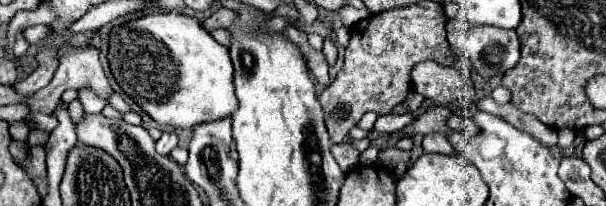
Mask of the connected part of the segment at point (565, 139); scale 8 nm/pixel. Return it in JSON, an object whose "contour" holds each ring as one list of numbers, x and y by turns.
{"contour":[[560,129,558,131,558,143,560,143,560,147,564,149,564,155,566,157,572,157,574,155,574,147,572,147,572,141,574,141,574,137,576,137,576,131,572,131,572,129]]}

